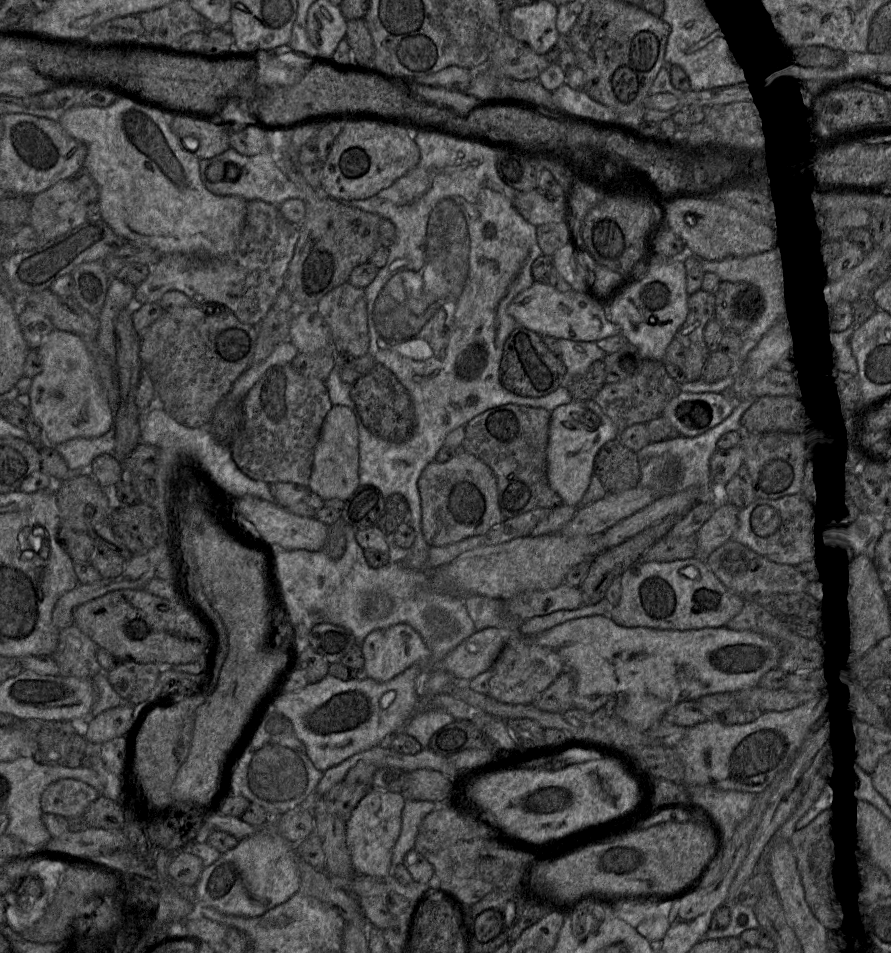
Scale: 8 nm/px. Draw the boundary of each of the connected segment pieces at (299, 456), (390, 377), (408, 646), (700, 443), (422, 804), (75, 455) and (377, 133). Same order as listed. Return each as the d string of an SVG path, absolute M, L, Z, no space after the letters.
M290 363L272 366L242 400L243 424L229 446L233 460L251 479L308 487L314 450L332 406L325 381L301 376Z
M377 363L367 374L352 384L350 397L363 425L376 437L400 444L413 434L416 425L414 404L397 377L385 366Z
M405 623L372 631L362 642L361 650L365 659L362 676L367 676L378 682L389 681L414 664L430 664L432 662L432 652L422 636Z
M756 398L737 400L737 405L725 420L699 436L678 436L661 442L651 442L636 452L641 469L639 485L651 489L657 497L674 494L690 487L710 488L710 458L717 450L719 438L727 432L742 430L741 417L755 400Z
M407 798L404 808L402 810L402 825L400 835L392 852L391 875L393 872L393 868L403 863L404 857L407 854L407 852L414 848L418 829L421 822L429 813L431 813L434 810L434 808L435 802L433 801L414 800Z
M112 426L105 434L95 438L73 438L55 445L54 448L64 458L70 470L88 470L97 456L113 453L115 429Z
M354 120L343 125L322 164L320 192L339 201L374 196L407 174L420 161L420 149L406 129L387 122Z

